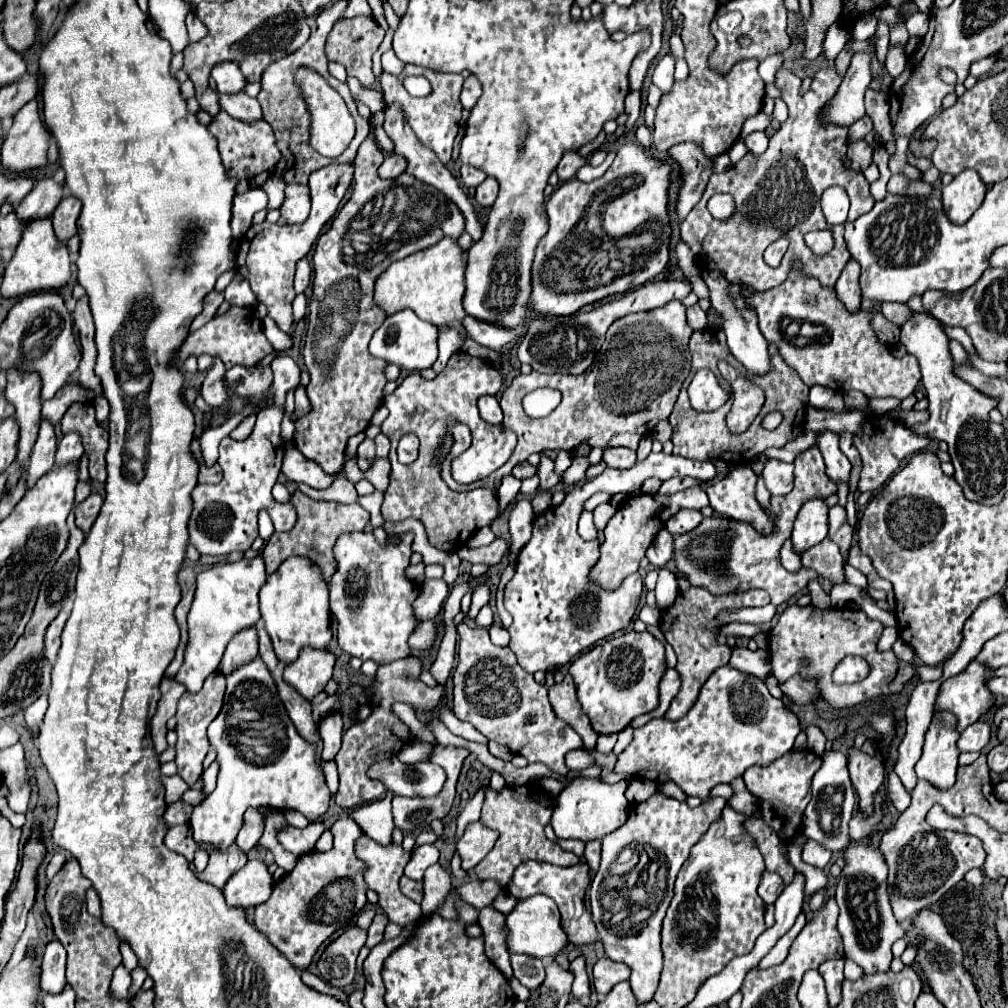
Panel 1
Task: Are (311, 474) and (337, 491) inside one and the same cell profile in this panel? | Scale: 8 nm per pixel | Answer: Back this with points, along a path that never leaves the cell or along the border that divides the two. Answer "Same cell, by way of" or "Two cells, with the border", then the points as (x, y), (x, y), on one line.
Two cells, with the border (298, 482), (307, 483), (314, 489), (322, 490), (329, 487), (334, 482), (334, 479), (342, 473)

